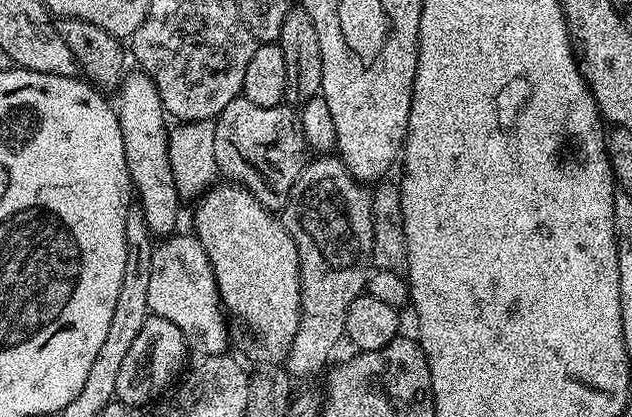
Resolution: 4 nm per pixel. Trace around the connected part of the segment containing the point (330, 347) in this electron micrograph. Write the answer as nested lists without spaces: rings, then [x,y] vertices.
[[[319,154],[303,165],[297,182],[291,187],[287,205],[281,209],[285,230],[293,238],[299,255],[299,281],[301,282],[301,322],[293,346],[285,361],[285,369],[295,380],[307,380],[319,371],[345,336],[345,314],[353,298],[364,295],[369,275],[369,261],[375,237],[375,219],[371,213],[372,193],[349,174],[349,170],[335,154]]]

